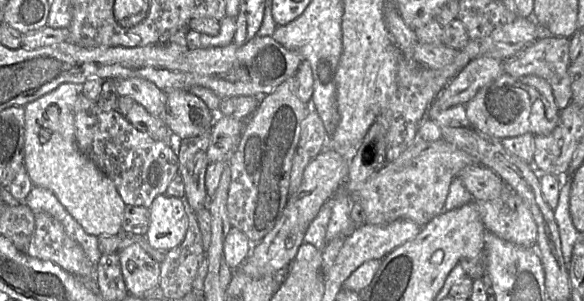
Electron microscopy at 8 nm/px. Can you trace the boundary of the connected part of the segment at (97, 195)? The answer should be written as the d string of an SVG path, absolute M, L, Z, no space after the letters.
M62 83L25 105L24 165L33 186L52 191L86 233L115 235L122 231L126 204L114 182L79 149L75 137L75 103L82 85Z

